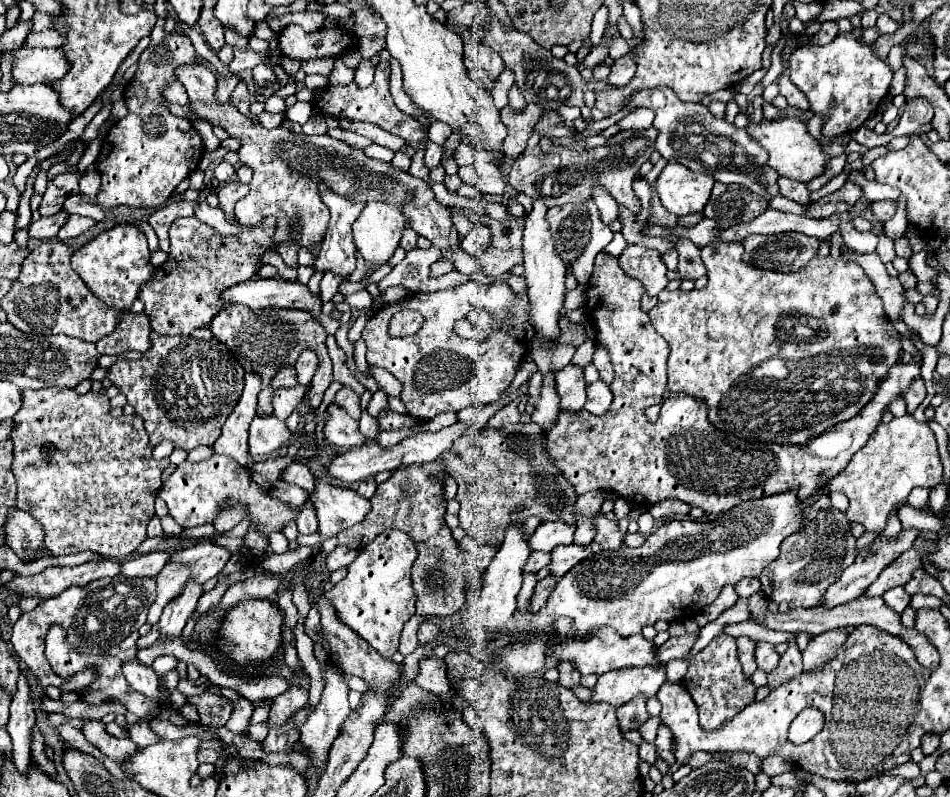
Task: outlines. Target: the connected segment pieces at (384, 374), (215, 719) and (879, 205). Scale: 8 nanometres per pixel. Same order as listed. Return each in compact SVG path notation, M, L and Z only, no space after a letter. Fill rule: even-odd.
M371 366L369 370L371 370L373 378L377 380L377 384L381 386L381 390L383 390L387 396L397 396L397 398L401 396L403 386L401 386L401 382L399 382L391 372L387 372L387 370L379 370L379 368L375 368L375 366Z
M205 692L201 696L189 698L187 702L199 710L201 724L205 726L215 726L215 728L225 726L233 712L233 702L217 692Z
M875 202L875 204L873 204L873 214L875 214L881 222L885 222L885 220L889 220L889 218L895 214L895 204L893 204L893 202Z

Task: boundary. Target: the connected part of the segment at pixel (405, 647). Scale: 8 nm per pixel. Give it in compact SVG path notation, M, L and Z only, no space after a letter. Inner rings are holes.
M411 616L409 622L403 626L403 632L401 632L401 644L399 644L399 652L403 656L411 654L419 642L417 642L417 628L421 624L421 620L427 620L427 618L417 618L417 616Z

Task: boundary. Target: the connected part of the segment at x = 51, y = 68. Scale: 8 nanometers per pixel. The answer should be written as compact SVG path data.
M19 48L13 60L13 80L19 84L53 84L69 72L61 48Z

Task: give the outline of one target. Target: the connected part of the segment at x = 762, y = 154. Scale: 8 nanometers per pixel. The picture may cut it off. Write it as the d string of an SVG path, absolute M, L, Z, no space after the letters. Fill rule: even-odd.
M651 88L635 92L627 108L651 108L655 112L653 126L657 130L657 152L665 160L677 160L693 172L703 172L713 176L723 184L741 184L751 192L759 194L767 202L779 194L777 178L779 174L767 166L767 152L757 140L747 136L743 128L735 128L723 118L715 118L703 104L683 104L671 92L671 88Z

